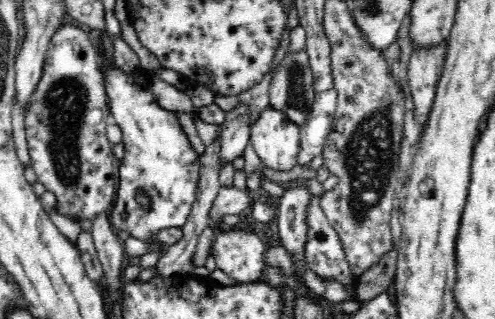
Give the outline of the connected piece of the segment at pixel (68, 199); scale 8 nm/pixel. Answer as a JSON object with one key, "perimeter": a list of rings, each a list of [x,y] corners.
{"perimeter":[[[68,21],[60,25],[49,40],[44,72],[38,89],[32,94],[32,104],[25,114],[25,133],[30,147],[30,164],[38,182],[56,196],[56,207],[80,221],[92,220],[98,211],[112,207],[116,178],[112,175],[112,144],[106,137],[106,118],[109,115],[102,70],[98,66],[98,50],[90,41],[85,28],[72,26]]]}

